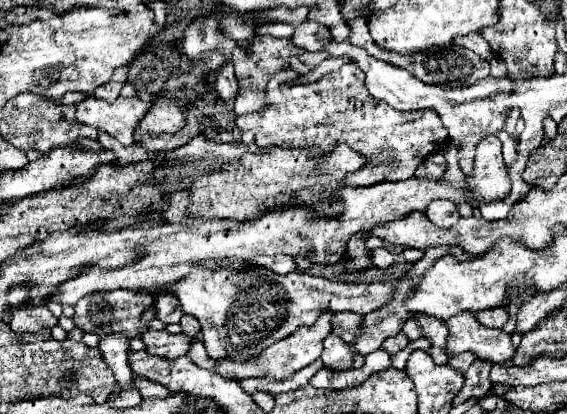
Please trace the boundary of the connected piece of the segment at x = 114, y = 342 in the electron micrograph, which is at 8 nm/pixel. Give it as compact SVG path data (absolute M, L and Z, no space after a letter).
M107 334L100 338L99 351L114 373L120 388L132 388L131 369L128 365L130 338L124 334Z

